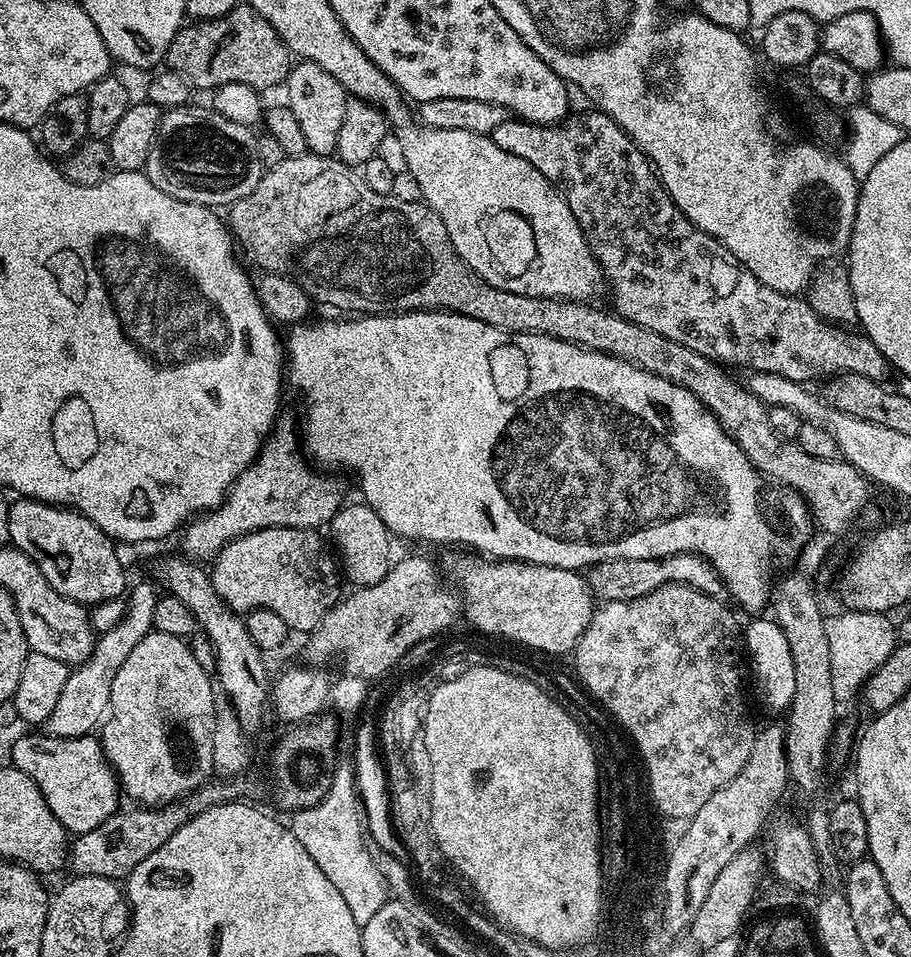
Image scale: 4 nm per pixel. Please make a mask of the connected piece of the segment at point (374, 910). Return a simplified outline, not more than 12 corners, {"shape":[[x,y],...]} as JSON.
{"shape":[[332,772],[294,838],[363,926],[390,889],[362,842],[356,777]]}

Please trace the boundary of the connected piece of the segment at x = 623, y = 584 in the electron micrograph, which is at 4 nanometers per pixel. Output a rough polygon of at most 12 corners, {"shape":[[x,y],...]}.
{"shape":[[696,552],[610,558],[587,569],[597,601],[630,602],[667,584],[719,597]]}

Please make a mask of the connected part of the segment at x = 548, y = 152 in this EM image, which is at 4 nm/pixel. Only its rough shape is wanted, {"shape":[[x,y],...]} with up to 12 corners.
{"shape":[[605,112],[509,118],[616,315],[724,366],[877,382],[868,336],[701,232]]}

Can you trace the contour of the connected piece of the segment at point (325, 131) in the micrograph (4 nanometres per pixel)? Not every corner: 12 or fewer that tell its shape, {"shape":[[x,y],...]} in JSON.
{"shape":[[300,60],[286,106],[308,152],[333,155],[350,99],[338,78]]}

